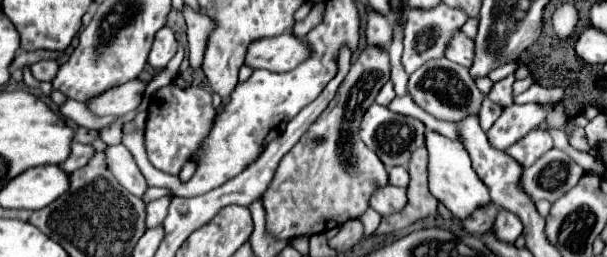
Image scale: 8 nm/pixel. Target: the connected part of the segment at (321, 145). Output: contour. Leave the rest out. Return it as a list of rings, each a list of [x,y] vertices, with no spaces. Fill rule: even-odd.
[[[367,46],[351,64],[349,74],[321,114],[321,120],[317,120],[317,124],[313,124],[313,128],[309,128],[309,132],[305,132],[305,136],[281,158],[273,184],[261,198],[267,210],[267,234],[275,240],[313,236],[359,218],[369,208],[373,192],[389,184],[383,162],[357,134],[367,108],[389,80],[389,68],[387,50],[381,52],[379,48]]]

